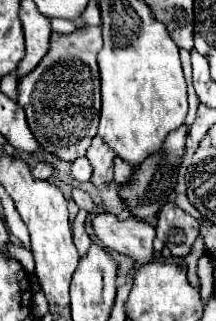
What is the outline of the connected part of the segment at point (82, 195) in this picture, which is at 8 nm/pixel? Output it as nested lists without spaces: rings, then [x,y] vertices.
[[[73,188],[73,200],[75,200],[75,204],[77,204],[79,208],[87,210],[89,214],[95,212],[95,204],[93,204],[91,196],[89,196],[85,190],[81,190],[81,188]]]

